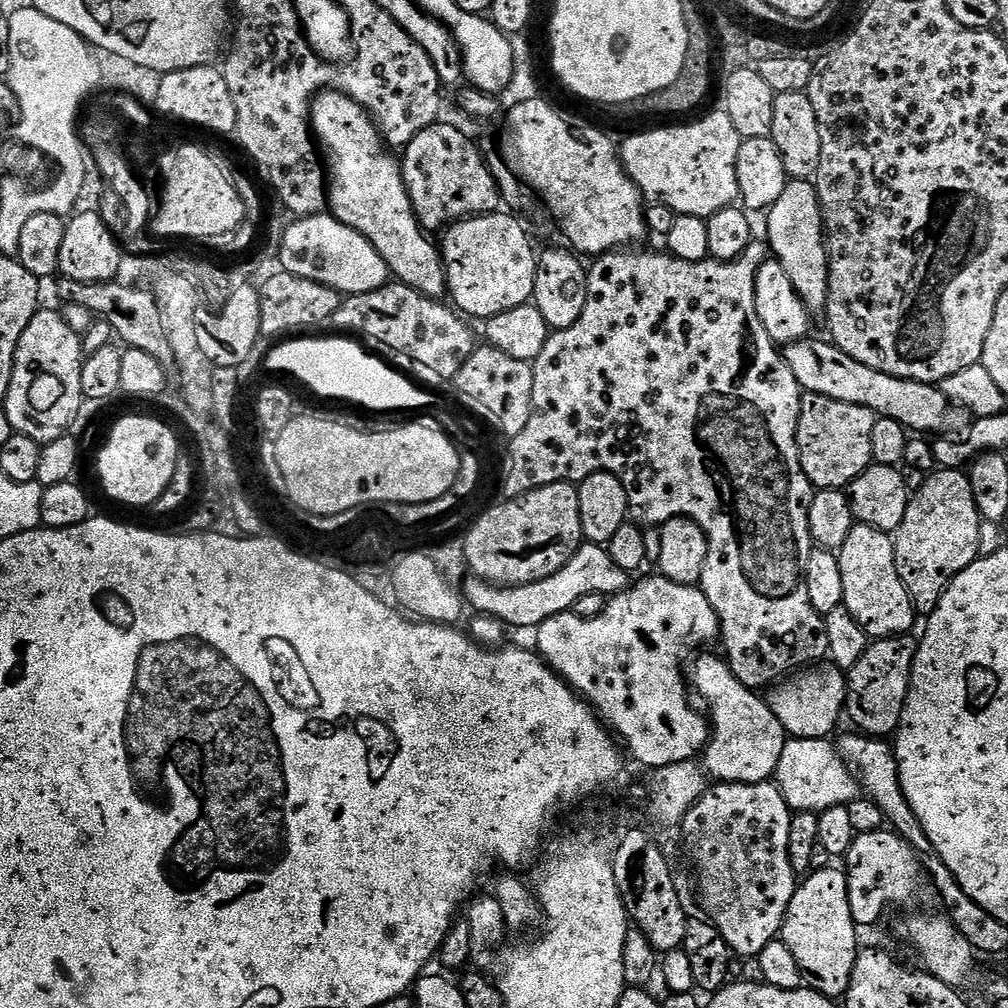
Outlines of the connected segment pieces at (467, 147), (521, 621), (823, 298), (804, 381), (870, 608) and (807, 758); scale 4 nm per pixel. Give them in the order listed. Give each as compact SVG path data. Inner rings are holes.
M444 123L431 124L402 149L400 172L404 175L412 213L429 233L439 233L445 226L469 216L487 216L501 207L498 186L490 178L490 170L486 170L479 147L474 140L472 144L466 133Z
M581 543L580 548L554 574L529 584L509 584L501 586L491 584L480 576L469 575L468 581L462 584L462 595L467 607L473 613L482 616L492 616L512 628L529 628L535 630L546 618L557 616L563 612L575 609L578 598L591 592L615 594L629 587L629 573L621 570L610 558L607 547L602 544Z
M789 179L782 198L766 213L768 237L766 243L771 255L786 270L794 290L809 310L827 309L828 306L828 251L824 245L824 214L820 211L820 199L815 183Z
M812 339L795 340L782 352L784 361L790 366L790 370L794 370L794 378L798 378L805 393L813 392L819 396L834 398L838 402L866 406L876 413L877 417L894 418L894 422L904 425L916 434L943 433L940 431L948 424L950 405L946 394L942 394L937 385L898 378L882 370L862 366L862 362L854 362L850 354L846 354L838 345L827 339Z
M853 523L846 542L838 549L838 557L845 588L843 607L860 623L862 630L872 638L911 633L918 613L912 607L912 600L898 574L893 537L869 524Z
M787 739L778 760L774 782L791 809L810 806L824 796L824 808L843 807L857 799L860 787L841 758L839 749L825 739Z

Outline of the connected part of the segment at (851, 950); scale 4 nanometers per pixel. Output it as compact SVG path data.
M835 866L809 871L790 898L782 929L784 944L790 946L790 954L794 954L794 962L798 962L809 989L829 998L847 993L858 951L856 932L858 925L850 910L847 875Z

